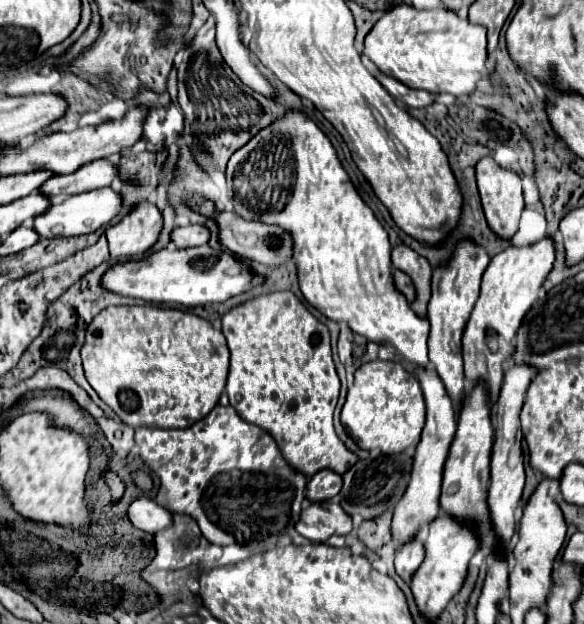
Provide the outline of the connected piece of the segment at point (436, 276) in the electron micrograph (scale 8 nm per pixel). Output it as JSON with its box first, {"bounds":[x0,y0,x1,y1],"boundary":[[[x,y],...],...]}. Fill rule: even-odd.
{"bounds":[427,241,489,413],"boundary":[[[461,241],[457,245],[455,257],[449,261],[447,267],[437,267],[433,271],[433,295],[429,301],[427,317],[431,323],[429,333],[429,361],[437,369],[441,381],[445,383],[445,389],[455,405],[455,413],[459,413],[461,403],[465,399],[465,377],[463,377],[463,359],[461,359],[461,337],[465,331],[465,325],[469,321],[469,315],[475,307],[475,301],[479,297],[479,285],[481,275],[489,265],[489,257],[485,257],[483,249],[477,249],[477,245],[469,245],[467,241]]]}

